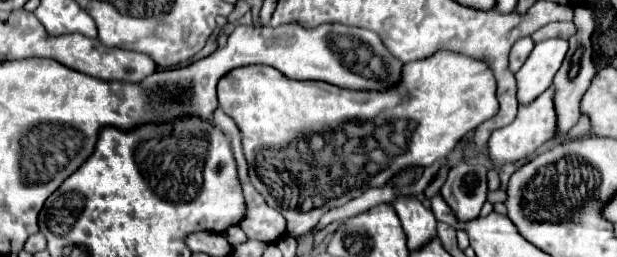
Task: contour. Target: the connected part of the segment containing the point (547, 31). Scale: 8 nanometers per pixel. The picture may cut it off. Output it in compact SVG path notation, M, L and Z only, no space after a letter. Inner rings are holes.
M553 22L553 24L547 24L541 30L537 30L531 38L537 44L537 42L547 40L547 38L563 38L563 40L569 40L571 34L575 34L573 22Z

